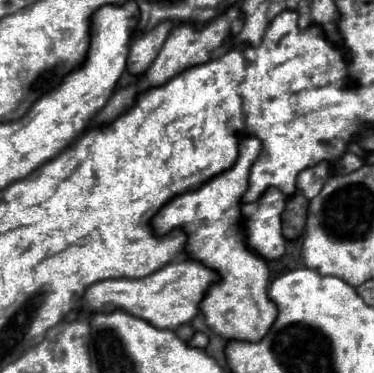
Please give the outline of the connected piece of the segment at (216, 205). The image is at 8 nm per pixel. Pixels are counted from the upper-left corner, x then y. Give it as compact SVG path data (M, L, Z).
M242 137L240 155L232 169L210 179L196 191L188 191L184 195L174 197L152 219L156 235L166 235L176 227L184 227L188 235L188 255L220 273L220 283L212 285L206 291L200 309L206 317L206 325L228 341L260 341L270 331L278 313L266 291L270 283L269 266L264 259L260 259L246 247L244 235L238 231L240 197L248 189L248 171L256 161L258 153L260 141L256 137Z

